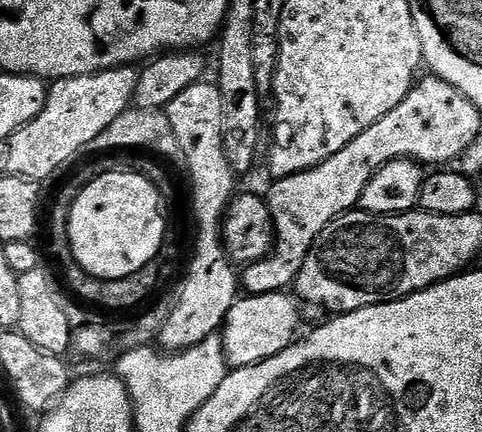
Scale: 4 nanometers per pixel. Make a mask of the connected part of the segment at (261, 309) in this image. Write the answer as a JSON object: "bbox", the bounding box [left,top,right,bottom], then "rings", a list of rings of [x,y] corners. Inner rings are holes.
{"bbox":[222,291,301,368],"rings":[[[279,291],[265,295],[245,294],[237,298],[222,326],[224,355],[228,358],[229,368],[249,367],[285,351],[298,335],[299,306],[301,304],[291,294]]]}

